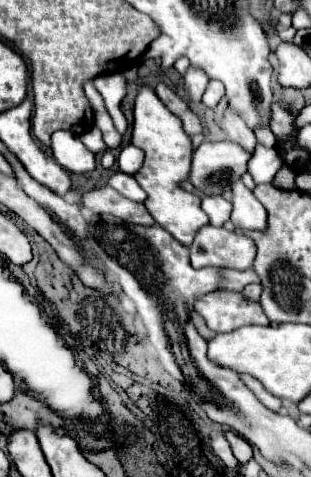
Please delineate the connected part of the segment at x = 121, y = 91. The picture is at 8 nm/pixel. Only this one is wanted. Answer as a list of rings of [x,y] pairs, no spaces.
[[[122,73],[100,75],[100,77],[96,77],[96,85],[98,85],[100,95],[104,97],[104,103],[106,103],[106,109],[110,113],[112,121],[114,121],[114,127],[118,129],[118,133],[124,133],[126,127],[128,127],[128,121],[120,111],[120,103],[122,103],[122,99],[126,95],[124,75]]]

